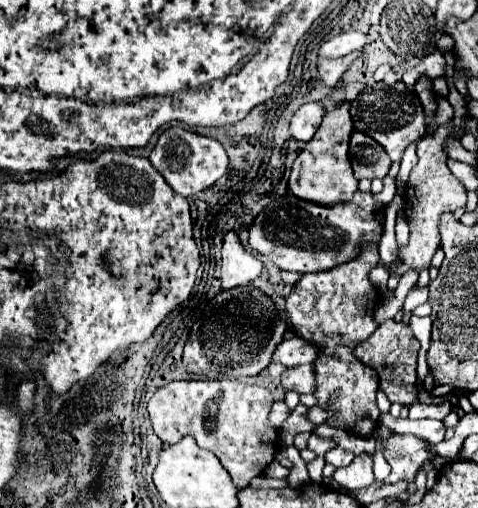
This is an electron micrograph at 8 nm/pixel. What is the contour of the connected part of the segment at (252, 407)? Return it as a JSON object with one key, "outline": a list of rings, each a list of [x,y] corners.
{"outline":[[[199,379],[199,381],[173,381],[173,383],[157,389],[155,395],[151,397],[147,409],[149,409],[153,431],[163,443],[169,443],[169,445],[177,443],[177,441],[181,441],[183,435],[195,437],[199,447],[209,449],[211,453],[215,453],[219,457],[221,465],[229,471],[235,487],[245,489],[253,477],[257,477],[265,471],[265,467],[273,461],[273,451],[279,447],[277,429],[273,429],[267,421],[271,403],[273,403],[273,395],[263,387],[245,385],[237,379],[233,379],[233,381],[229,381],[229,379],[201,381]]]}

